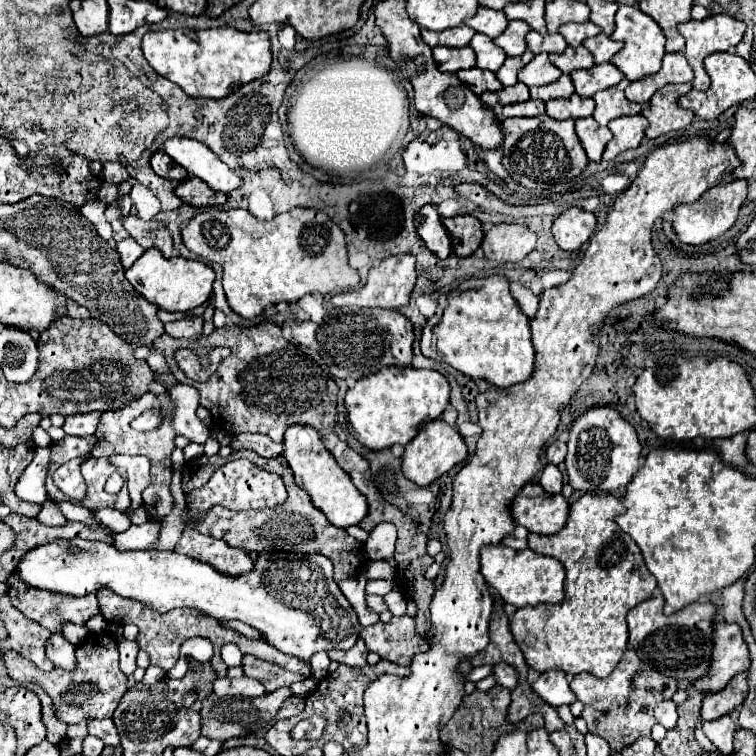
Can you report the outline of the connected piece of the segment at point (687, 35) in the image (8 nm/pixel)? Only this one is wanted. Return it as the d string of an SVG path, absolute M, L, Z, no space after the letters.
M715 14L699 22L689 20L685 24L679 24L679 32L687 40L685 58L695 72L693 88L707 90L709 74L703 68L703 58L713 52L733 50L745 34L745 24L729 14Z

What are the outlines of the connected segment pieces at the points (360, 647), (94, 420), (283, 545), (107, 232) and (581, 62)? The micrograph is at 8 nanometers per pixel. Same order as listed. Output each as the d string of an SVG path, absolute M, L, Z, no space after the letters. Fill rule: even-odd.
M361 638L355 642L355 646L351 650L331 650L327 652L331 660L339 662L339 664L347 664L347 666L365 666L367 664L367 646L361 642Z
M91 412L91 414L75 414L75 416L67 416L63 430L71 436L91 436L97 430L101 414L99 412Z
M243 449L236 453L230 454L227 458L221 458L219 454L215 456L199 456L197 460L185 462L183 466L183 482L181 482L181 490L187 496L189 492L201 488L207 484L207 480L211 478L211 474L215 472L215 468L219 468L221 464L229 462L237 458L248 458L257 467L263 468L269 472L279 474L285 482L287 488L287 500L273 508L273 510L245 510L245 512L233 512L221 506L213 506L211 510L207 510L201 520L197 518L193 522L195 530L199 530L205 536L213 536L219 540L225 540L227 544L239 548L239 550L247 550L247 554L261 554L263 550L283 550L283 552L297 552L297 554L323 554L333 562L333 578L335 582L339 580L347 580L351 576L357 574L357 570L361 568L361 564L367 564L367 558L363 554L363 546L361 542L357 542L355 538L351 538L343 528L335 528L327 522L325 514L321 510L317 510L311 500L307 498L307 494L295 486L293 474L287 468L287 462L283 460L283 456L277 458L261 458L259 454L251 452L251 450ZM207 464L213 464L213 468L209 470Z
M93 200L93 202L87 202L83 208L81 208L81 214L95 226L95 230L99 232L99 236L103 240L111 240L111 226L109 222L105 220L105 202L101 200Z
M567 46L567 50L561 54L549 54L549 60L563 74L571 74L573 70L579 70L579 68L591 68L595 64L591 58L591 52L587 52L583 46L577 46L577 48Z

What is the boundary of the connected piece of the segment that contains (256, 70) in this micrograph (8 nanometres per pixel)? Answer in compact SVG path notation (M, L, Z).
M229 26L209 30L159 30L143 36L143 54L163 78L193 98L223 98L243 84L269 72L271 50L267 32L241 32Z

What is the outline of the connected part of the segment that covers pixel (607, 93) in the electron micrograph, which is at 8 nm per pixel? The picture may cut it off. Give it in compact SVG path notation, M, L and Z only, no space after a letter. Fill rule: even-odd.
M621 80L619 84L611 86L611 88L605 88L601 92L597 92L593 96L597 108L593 112L593 118L607 126L609 120L613 118L619 118L619 116L625 116L625 114L641 114L643 110L643 104L633 104L625 98L625 88L627 88L629 80Z

